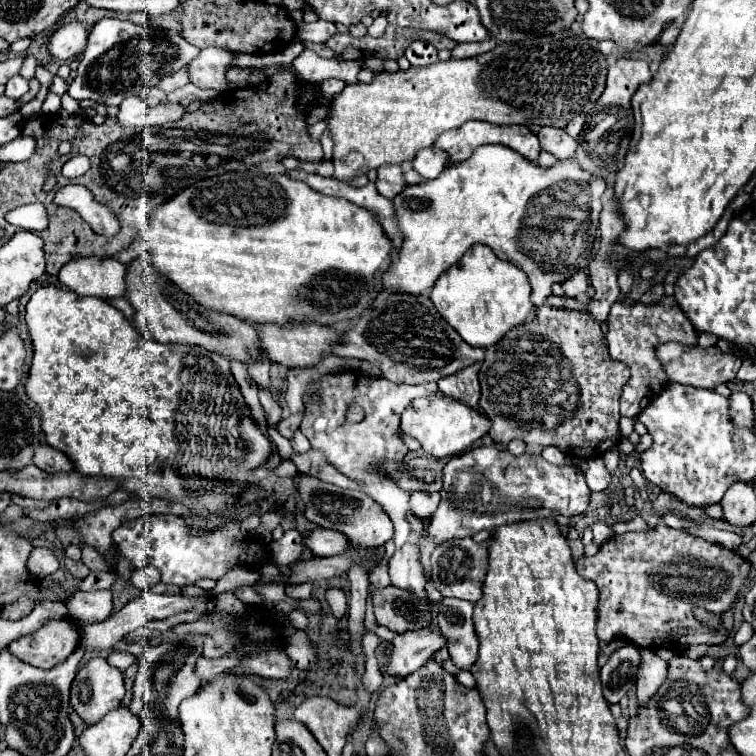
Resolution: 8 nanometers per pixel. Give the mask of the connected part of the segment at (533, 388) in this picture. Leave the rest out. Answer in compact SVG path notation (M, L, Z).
M545 303L537 308L536 314L534 314L534 318L530 322L524 322L522 326L516 326L514 330L510 330L510 334L506 334L506 338L502 338L502 342L486 348L486 358L482 362L482 368L480 368L478 376L480 376L480 386L482 386L480 408L486 412L486 416L492 422L492 428L490 428L488 434L496 444L506 446L510 440L520 438L520 440L526 442L526 454L540 456L546 446L556 446L562 454L566 454L570 458L582 458L582 456L602 454L604 448L600 448L602 444L598 444L598 442L612 442L610 446L614 446L614 442L618 444L618 440L620 440L620 424L618 422L620 422L622 414L618 410L618 398L622 394L622 386L630 380L630 368L624 362L610 358L604 334L600 330L600 324L594 322L594 318L590 318L588 312L586 314L580 312L580 310L570 310L568 312L566 308L554 308L554 306L548 306L548 303Z

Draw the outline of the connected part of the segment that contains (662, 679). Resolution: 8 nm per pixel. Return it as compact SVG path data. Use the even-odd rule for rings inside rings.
M646 648L646 654L642 654L642 666L638 670L638 706L646 708L660 694L660 688L666 682L668 662L664 662L656 654L650 654L650 650Z

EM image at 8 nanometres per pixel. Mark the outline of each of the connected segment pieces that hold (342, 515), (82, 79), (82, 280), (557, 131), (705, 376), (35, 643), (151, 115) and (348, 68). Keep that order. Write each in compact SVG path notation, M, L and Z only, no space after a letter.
M296 474L296 476L298 476L296 488L298 488L300 500L304 502L304 516L316 526L346 534L356 548L380 550L392 538L394 528L388 514L378 502L374 502L362 490L346 490L310 474Z
M104 18L90 32L86 52L80 60L78 74L68 88L68 94L76 100L90 98L106 106L118 106L126 96L138 94L142 88L156 86L164 76L188 66L198 56L198 52L200 50L188 44L180 34L168 38L168 32L156 26Z
M74 258L58 272L58 280L78 296L126 298L126 266L114 258Z
M542 128L538 132L538 140L540 140L542 150L550 152L558 160L574 158L574 152L578 146L576 140L572 136L568 136L568 132L562 128Z
M668 342L656 348L656 356L662 362L662 368L668 376L670 382L678 382L678 384L686 384L686 386L694 386L694 388L716 388L718 384L730 382L736 378L736 372L740 368L740 358L736 358L734 354L726 354L720 348L716 350L716 346L704 350L698 346L684 346L684 344L676 344L676 342Z
M74 620L48 622L42 630L20 638L8 646L8 652L26 664L36 668L54 668L62 664L78 648L78 630L74 630Z
M130 96L120 104L118 120L124 126L162 126L166 122L176 122L186 114L186 108L180 102L160 102L148 106L142 98Z
M304 50L290 68L306 82L322 82L326 78L340 78L346 84L358 82L357 76L360 72L360 62L346 62L340 58L322 58L314 54L312 50Z

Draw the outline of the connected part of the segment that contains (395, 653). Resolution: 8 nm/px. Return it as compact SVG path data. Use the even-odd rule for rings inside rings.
M436 626L424 628L424 630L406 630L406 632L398 634L392 640L392 644L394 644L394 648L392 648L386 672L396 678L416 672L420 666L426 664L426 660L436 650L446 646L446 642L440 636Z

